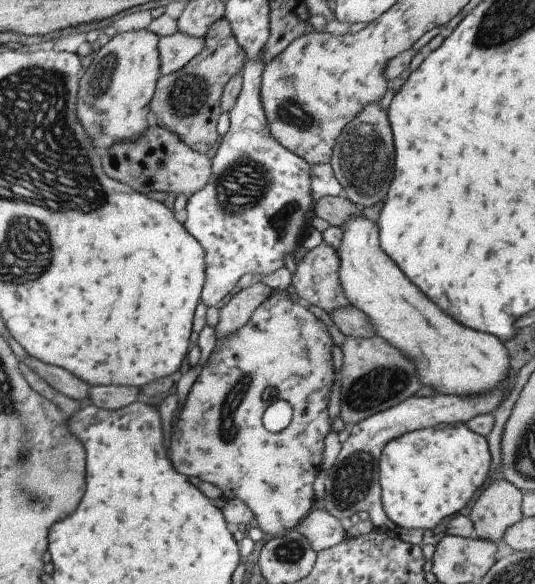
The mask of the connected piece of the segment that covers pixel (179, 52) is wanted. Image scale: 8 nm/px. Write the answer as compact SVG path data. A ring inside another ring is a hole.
M176 32L171 36L161 36L158 40L160 54L160 76L170 75L182 69L205 46L204 37L191 37L187 33Z

